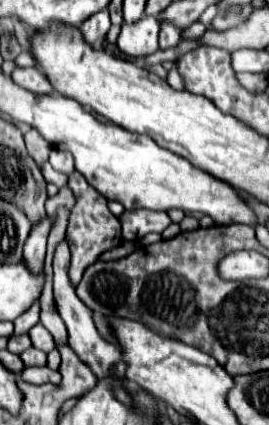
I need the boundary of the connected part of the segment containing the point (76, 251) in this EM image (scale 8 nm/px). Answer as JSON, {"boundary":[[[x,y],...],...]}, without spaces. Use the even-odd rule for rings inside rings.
{"boundary":[[[71,174],[69,176],[69,188],[75,194],[75,206],[71,210],[71,218],[69,218],[69,226],[67,226],[67,240],[71,246],[71,266],[69,266],[69,280],[73,286],[79,284],[83,270],[93,264],[103,252],[115,248],[121,244],[121,224],[119,220],[109,212],[107,208],[107,198],[101,196],[91,184],[87,184],[87,180],[83,180],[83,176],[79,174]]]}

